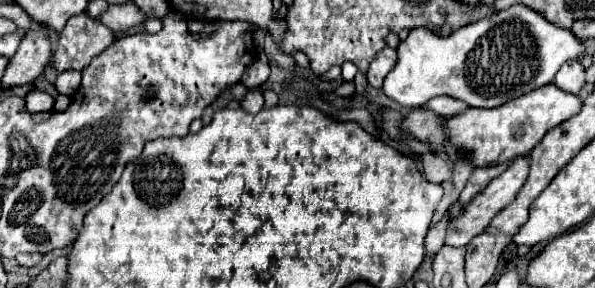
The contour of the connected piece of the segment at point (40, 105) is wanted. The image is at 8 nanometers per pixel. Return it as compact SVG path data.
M32 89L32 91L26 95L26 109L28 109L30 113L50 111L52 107L54 107L54 99L52 99L52 95L48 95L46 91Z

